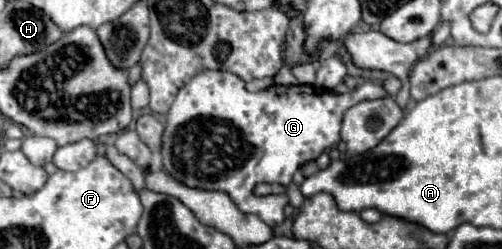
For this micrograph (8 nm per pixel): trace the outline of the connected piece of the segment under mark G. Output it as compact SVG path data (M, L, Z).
M203 70L179 90L169 108L161 148L163 166L191 188L227 192L241 212L257 214L267 226L275 228L285 220L283 208L289 204L287 194L257 198L251 192L253 186L257 182L289 186L293 174L303 164L317 160L341 140L339 130L347 108L385 96L385 88L373 82L365 82L347 94L303 84L273 84L267 90L249 92L243 80L231 72Z

